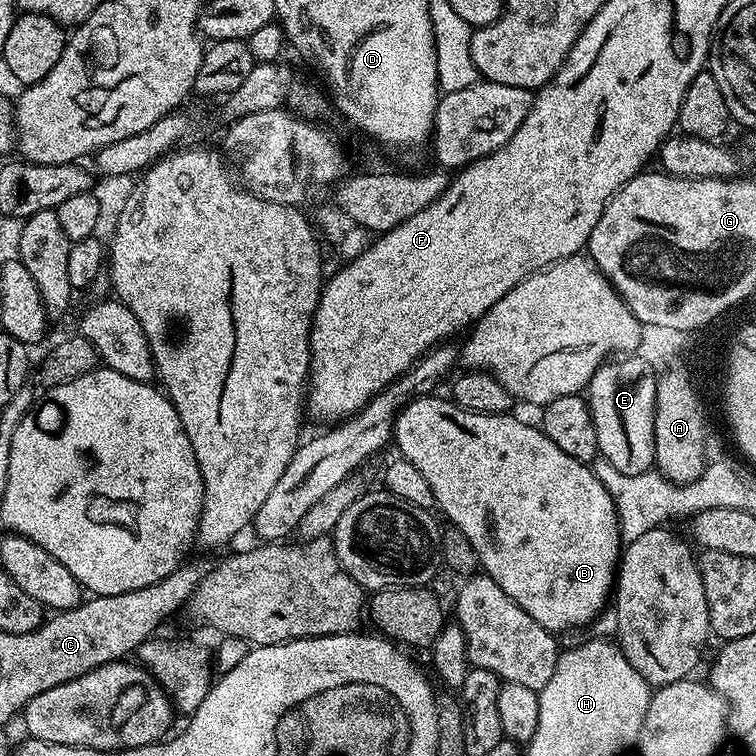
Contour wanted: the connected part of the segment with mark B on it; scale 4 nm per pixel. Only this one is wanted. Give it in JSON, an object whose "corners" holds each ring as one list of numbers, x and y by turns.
{"corners":[[438,395,417,396,397,413,394,444,400,447,399,455,405,460,414,462,414,466,418,466,419,472,425,476,426,483,430,485,430,490,434,490,436,508,444,511,444,516,448,519,447,523,451,527,462,530,462,534,466,534,466,542,474,546,474,554,480,559,480,568,490,578,494,578,494,582,498,582,498,586,502,586,502,590,506,590,506,594,510,594,510,598,514,598,514,602,522,606,522,610,526,610,526,614,530,614,534,622,538,622,547,632,553,634,564,634,569,630,583,629,591,625,604,612,613,595,622,555,616,507,606,486,602,486,600,479,592,473,591,467,585,461,574,459,570,454,566,454,566,450,558,450,558,446,554,446,554,442,550,442,550,438,544,433,543,427,536,425,535,428,534,425,519,420,516,414,471,412,458,406,451,398,444,397,443,400]]}

